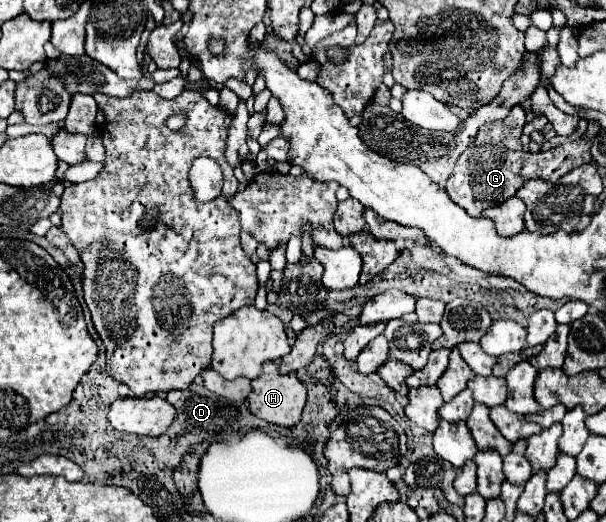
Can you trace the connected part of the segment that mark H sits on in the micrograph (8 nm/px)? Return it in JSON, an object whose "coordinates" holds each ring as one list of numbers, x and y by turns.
{"coordinates":[[264,363,262,375,252,381,252,393,248,395,248,405,256,417,268,423,282,425,282,427,294,427,300,421,302,409,306,405,306,387,300,383,296,373,280,375,276,363]]}

